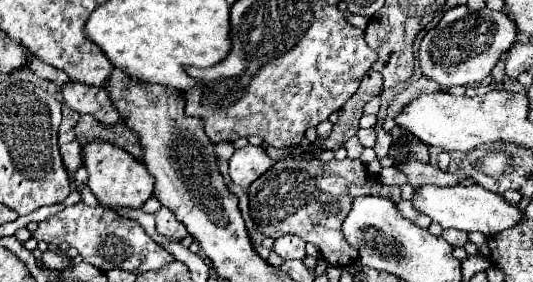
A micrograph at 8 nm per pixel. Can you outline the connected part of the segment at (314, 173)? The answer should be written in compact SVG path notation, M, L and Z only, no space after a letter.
M298 155L274 163L270 171L266 171L262 179L256 179L248 189L250 215L266 237L278 239L288 233L298 235L304 241L314 243L320 249L322 259L330 265L352 265L358 259L358 249L346 247L342 235L342 223L358 195L380 195L398 205L400 187L384 185L378 177L368 175L366 165L360 159L332 159L330 163L322 163L316 157Z

